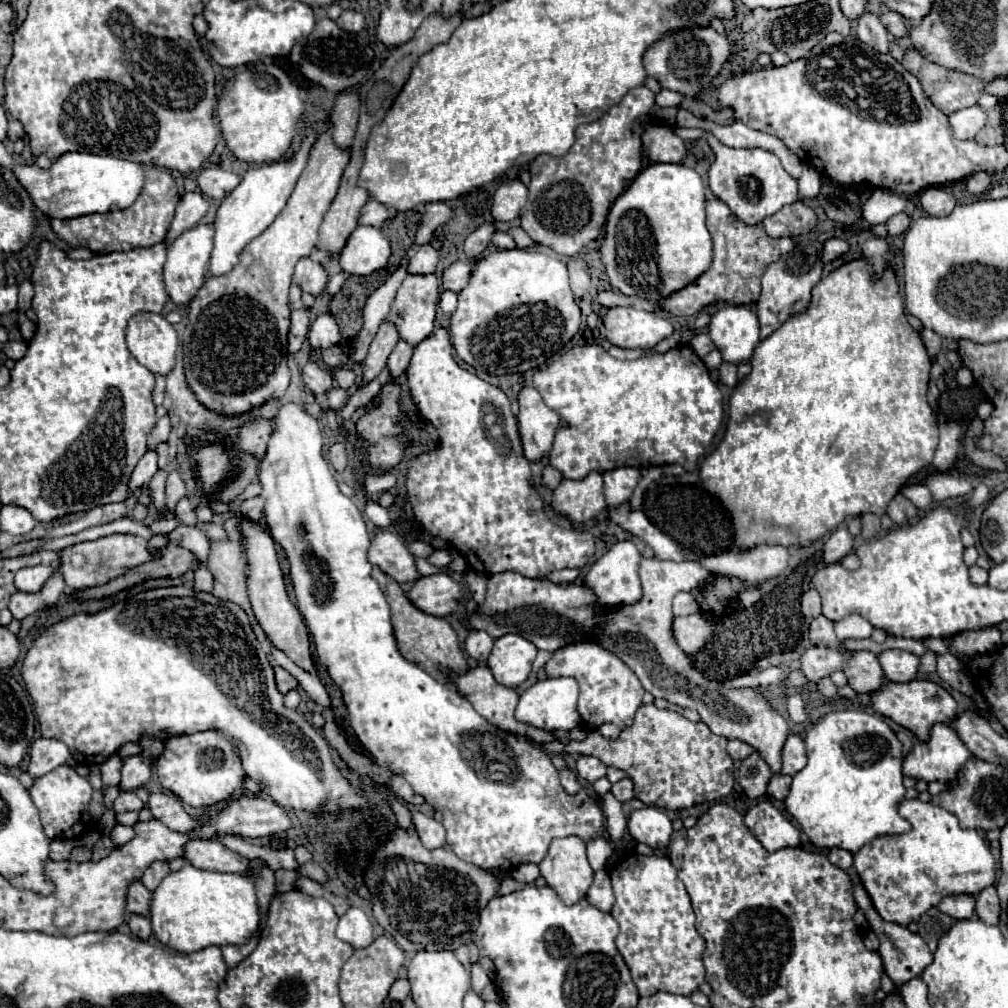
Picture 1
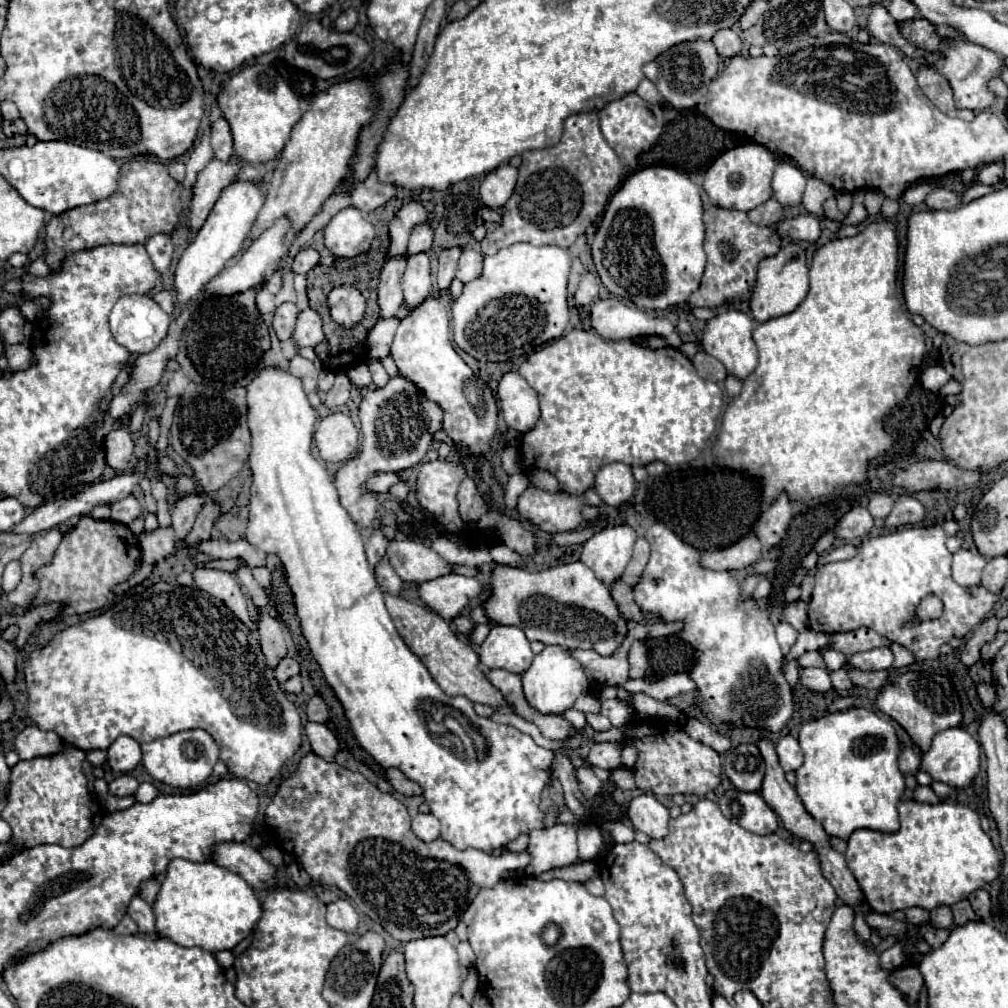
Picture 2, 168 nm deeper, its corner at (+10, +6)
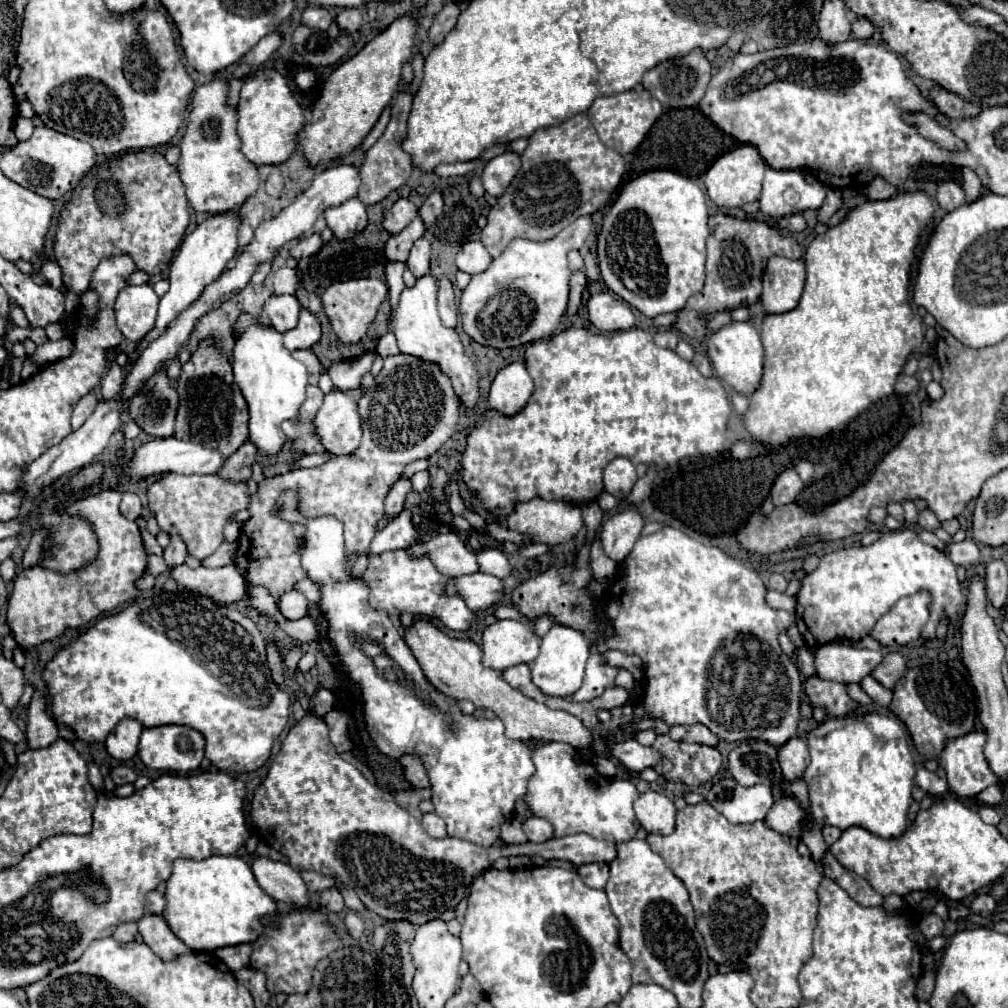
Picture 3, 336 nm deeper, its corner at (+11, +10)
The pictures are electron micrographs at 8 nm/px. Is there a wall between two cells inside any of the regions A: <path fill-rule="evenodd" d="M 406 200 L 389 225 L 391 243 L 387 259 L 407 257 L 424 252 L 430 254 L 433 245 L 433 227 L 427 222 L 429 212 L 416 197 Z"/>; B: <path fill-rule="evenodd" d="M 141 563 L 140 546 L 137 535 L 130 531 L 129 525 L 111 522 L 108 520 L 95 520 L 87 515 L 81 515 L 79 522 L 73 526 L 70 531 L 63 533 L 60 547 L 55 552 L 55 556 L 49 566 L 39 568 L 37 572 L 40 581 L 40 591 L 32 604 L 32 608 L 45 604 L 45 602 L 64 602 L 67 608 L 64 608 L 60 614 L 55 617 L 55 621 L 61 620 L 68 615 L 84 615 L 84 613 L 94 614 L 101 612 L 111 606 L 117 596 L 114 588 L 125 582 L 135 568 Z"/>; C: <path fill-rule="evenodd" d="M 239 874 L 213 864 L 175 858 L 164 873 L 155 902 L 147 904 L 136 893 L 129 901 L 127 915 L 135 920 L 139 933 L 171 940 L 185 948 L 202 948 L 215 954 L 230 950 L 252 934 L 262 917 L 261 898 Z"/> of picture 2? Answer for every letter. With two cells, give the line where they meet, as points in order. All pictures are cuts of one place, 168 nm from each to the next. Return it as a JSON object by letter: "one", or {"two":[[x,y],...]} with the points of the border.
{"A":{"two":[[427,222],[419,223],[410,232],[406,245],[407,255]]},"B":"one","C":{"two":[[151,905],[155,918],[155,933]]}}

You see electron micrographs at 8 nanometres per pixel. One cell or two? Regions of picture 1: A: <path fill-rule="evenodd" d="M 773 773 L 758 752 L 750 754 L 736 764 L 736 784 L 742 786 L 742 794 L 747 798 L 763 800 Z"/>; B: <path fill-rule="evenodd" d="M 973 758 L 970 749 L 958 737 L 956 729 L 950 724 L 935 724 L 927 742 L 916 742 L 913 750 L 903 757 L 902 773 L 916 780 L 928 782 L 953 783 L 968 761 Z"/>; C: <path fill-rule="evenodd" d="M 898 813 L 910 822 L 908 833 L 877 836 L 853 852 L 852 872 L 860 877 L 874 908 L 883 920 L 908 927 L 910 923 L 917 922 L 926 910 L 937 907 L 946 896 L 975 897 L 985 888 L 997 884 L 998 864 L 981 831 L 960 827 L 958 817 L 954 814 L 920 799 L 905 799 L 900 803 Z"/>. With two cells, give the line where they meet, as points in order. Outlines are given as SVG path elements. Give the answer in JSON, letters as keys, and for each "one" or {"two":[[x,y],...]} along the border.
{"A":"one","B":"one","C":"one"}

